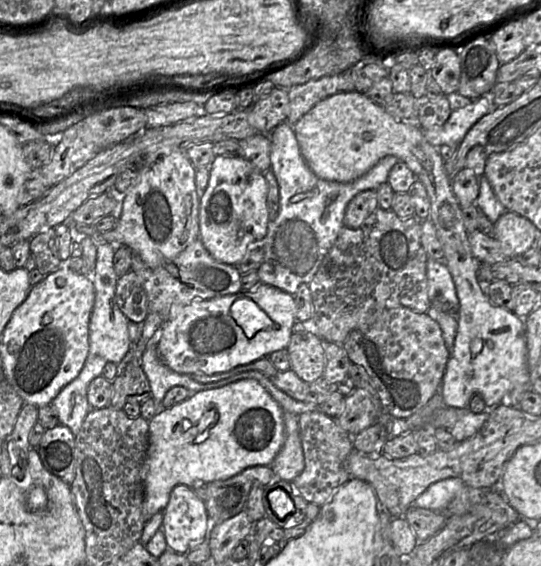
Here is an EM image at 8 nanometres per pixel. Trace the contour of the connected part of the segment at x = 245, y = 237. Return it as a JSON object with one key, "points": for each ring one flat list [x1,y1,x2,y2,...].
{"points":[[216,156,208,185,200,196,199,238,217,261,237,265,267,234,269,226,267,181,253,163,237,156]]}

